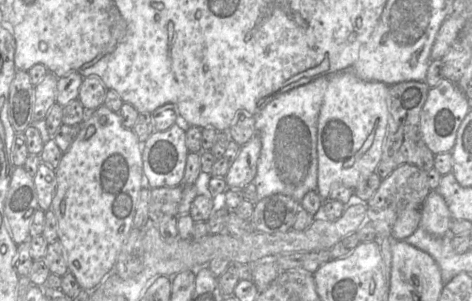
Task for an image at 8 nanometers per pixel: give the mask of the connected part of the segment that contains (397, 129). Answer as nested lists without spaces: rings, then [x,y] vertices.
[[[403,81],[388,88],[388,126],[382,156],[375,172],[386,178],[398,166],[408,163],[428,172],[434,167],[435,154],[428,148],[420,131],[420,112],[430,87],[425,81]]]

